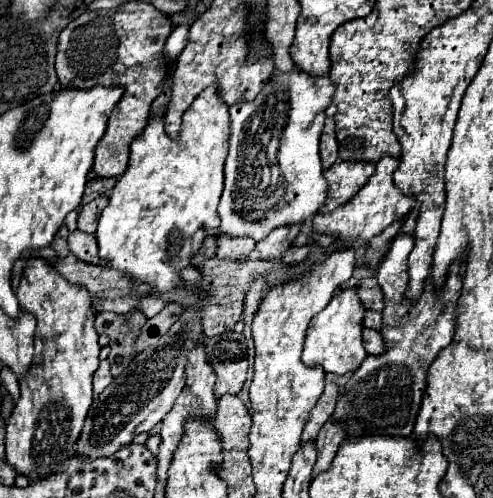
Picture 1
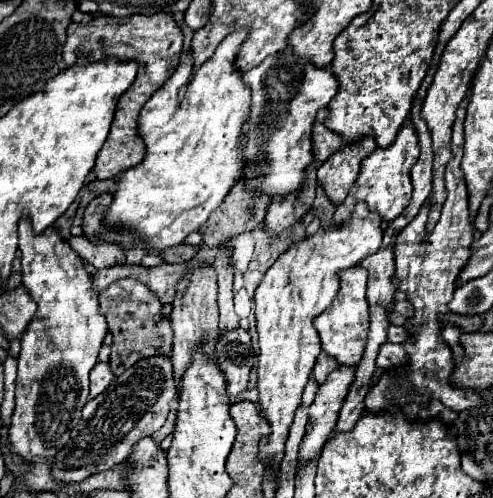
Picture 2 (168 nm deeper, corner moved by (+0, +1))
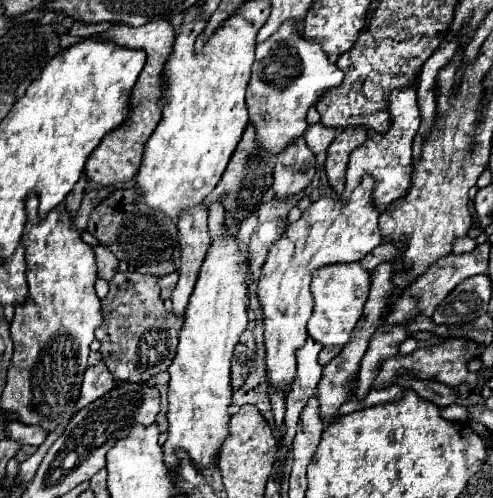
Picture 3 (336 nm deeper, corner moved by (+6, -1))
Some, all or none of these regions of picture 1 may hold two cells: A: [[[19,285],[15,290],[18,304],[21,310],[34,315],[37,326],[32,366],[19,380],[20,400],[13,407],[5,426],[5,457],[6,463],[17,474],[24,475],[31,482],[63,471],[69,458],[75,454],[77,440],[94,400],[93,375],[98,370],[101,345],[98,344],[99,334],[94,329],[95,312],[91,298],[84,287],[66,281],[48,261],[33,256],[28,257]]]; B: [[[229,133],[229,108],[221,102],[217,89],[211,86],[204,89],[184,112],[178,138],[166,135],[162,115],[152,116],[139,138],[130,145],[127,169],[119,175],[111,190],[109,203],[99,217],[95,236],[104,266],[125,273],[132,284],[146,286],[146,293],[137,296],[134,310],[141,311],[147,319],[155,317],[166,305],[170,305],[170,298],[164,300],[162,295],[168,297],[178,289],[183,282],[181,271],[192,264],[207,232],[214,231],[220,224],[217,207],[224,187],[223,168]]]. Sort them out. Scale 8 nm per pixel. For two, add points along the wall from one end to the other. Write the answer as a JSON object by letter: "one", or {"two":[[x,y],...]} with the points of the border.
{"A":"one","B":"one"}

